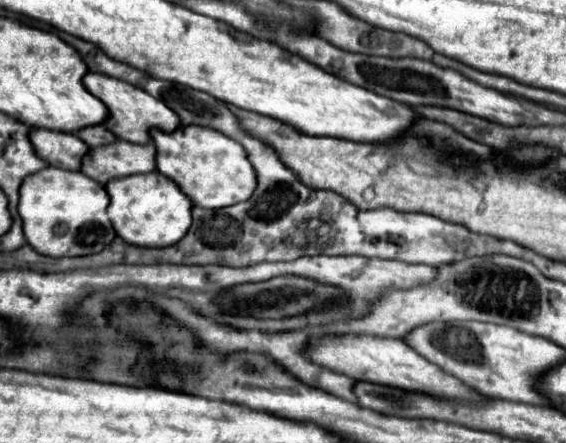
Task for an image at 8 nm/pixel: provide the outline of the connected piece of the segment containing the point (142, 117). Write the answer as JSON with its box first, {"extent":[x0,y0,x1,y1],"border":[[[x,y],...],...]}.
{"extent":[83,73,179,143],"border":[[[87,73],[83,77],[83,85],[89,89],[89,93],[93,93],[99,101],[105,103],[105,107],[109,109],[107,119],[103,121],[103,125],[119,139],[125,139],[129,143],[147,143],[149,135],[147,131],[151,127],[163,127],[163,131],[171,131],[171,127],[179,125],[179,117],[165,107],[163,101],[151,97],[147,91],[125,83],[121,79],[103,75],[103,73]]]}

